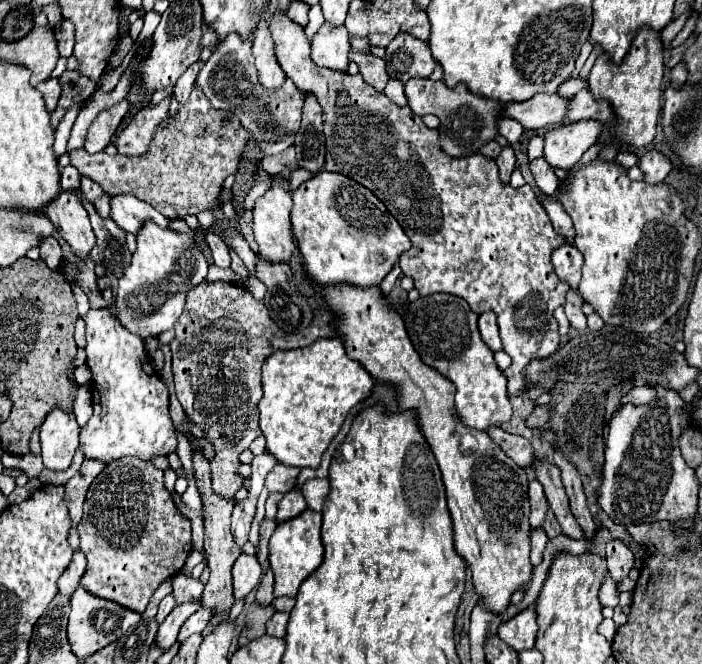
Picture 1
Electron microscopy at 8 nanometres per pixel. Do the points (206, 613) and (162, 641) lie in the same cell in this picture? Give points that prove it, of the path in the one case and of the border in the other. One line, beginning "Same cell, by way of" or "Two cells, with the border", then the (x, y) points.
Two cells, with the border (177, 640), (180, 628), (182, 628), (184, 622), (202, 607)

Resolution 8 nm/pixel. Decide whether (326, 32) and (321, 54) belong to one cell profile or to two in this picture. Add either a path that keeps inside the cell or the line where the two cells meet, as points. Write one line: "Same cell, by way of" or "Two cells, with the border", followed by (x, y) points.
Same cell, by way of (325, 43)

